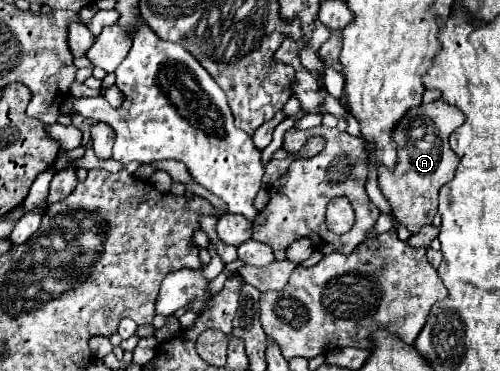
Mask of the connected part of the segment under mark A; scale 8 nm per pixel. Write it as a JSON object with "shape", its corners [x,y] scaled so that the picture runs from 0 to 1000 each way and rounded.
{"shape":[[[872,270],[864,280],[832,286],[788,345],[796,437],[784,464],[772,453],[756,453],[756,501],[780,544],[792,593],[824,631],[836,631],[844,609],[864,598],[876,571],[876,512],[900,480],[908,480],[916,420],[900,404],[896,372],[916,340],[924,340],[924,329],[928,307],[916,291],[892,286],[888,275]]]}

